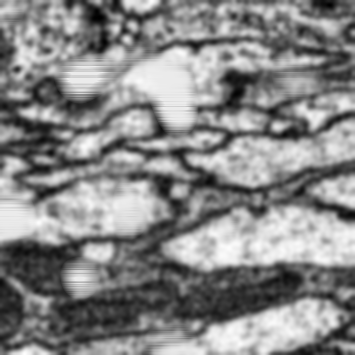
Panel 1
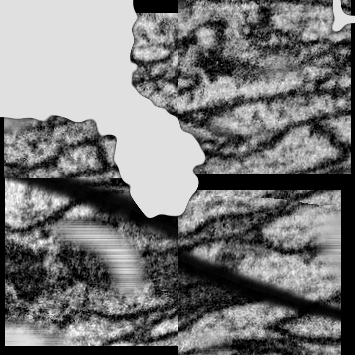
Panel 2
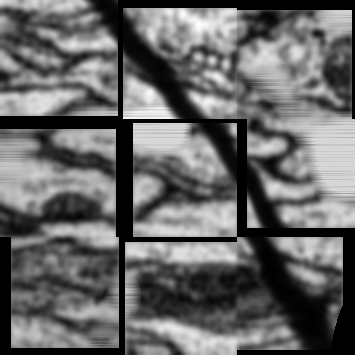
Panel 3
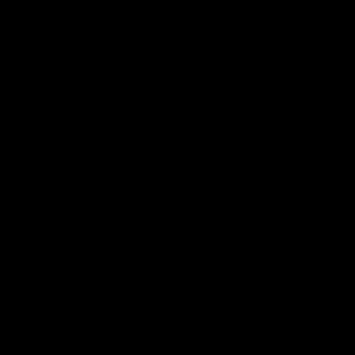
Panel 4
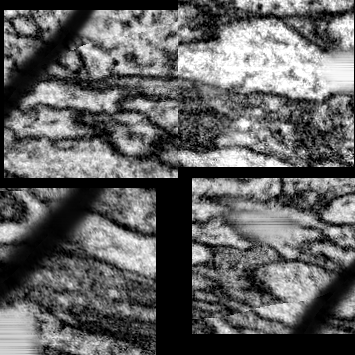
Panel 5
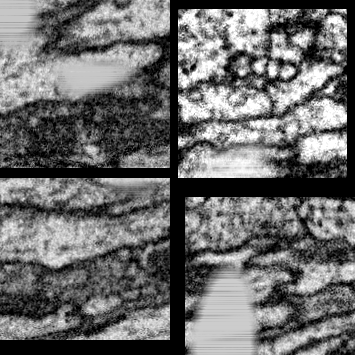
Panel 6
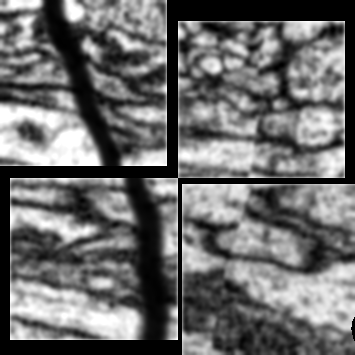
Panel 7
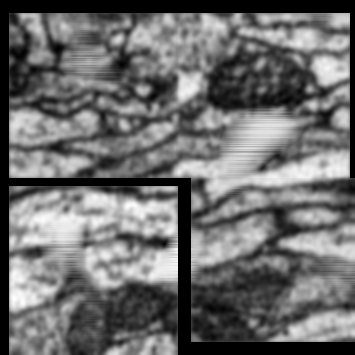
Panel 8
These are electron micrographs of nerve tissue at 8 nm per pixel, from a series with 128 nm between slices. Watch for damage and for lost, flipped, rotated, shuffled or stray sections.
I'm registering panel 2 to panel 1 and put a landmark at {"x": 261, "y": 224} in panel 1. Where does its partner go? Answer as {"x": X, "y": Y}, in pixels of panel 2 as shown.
{"x": 253, "y": 260}

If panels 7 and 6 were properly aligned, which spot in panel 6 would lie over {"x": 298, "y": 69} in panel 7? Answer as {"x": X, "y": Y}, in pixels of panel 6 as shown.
{"x": 202, "y": 40}

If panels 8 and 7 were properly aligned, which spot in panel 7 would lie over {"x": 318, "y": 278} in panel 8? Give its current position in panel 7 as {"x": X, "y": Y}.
{"x": 109, "y": 260}

